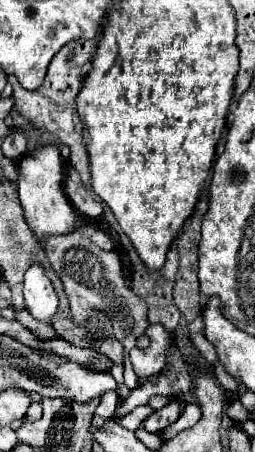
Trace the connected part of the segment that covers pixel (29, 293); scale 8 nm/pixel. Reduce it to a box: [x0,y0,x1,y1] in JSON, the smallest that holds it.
[23,265,57,323]

